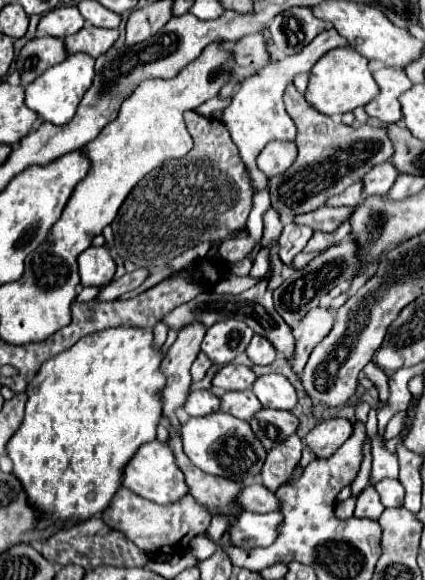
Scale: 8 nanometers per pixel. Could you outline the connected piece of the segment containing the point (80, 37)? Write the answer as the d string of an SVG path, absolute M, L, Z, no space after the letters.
M85 24L77 34L63 38L67 54L87 52L93 58L107 52L107 48L115 44L115 40L117 40L117 30L105 30L105 28L97 28L91 24Z

